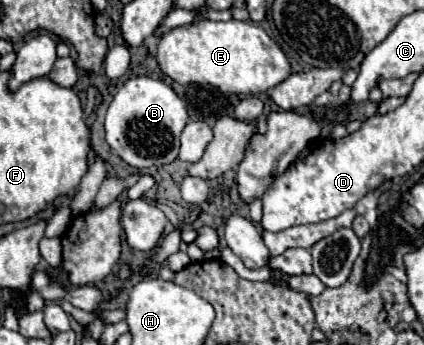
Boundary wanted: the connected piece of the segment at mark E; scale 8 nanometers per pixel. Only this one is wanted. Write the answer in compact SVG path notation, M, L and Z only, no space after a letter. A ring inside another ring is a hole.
M198 19L192 25L176 27L168 33L164 33L158 41L156 49L156 61L168 77L172 77L176 83L190 85L190 83L206 83L212 87L218 87L222 93L234 93L234 95L262 95L268 89L276 87L290 75L290 63L284 55L284 51L268 37L268 33L258 27L251 20L240 21L210 21L210 19Z

